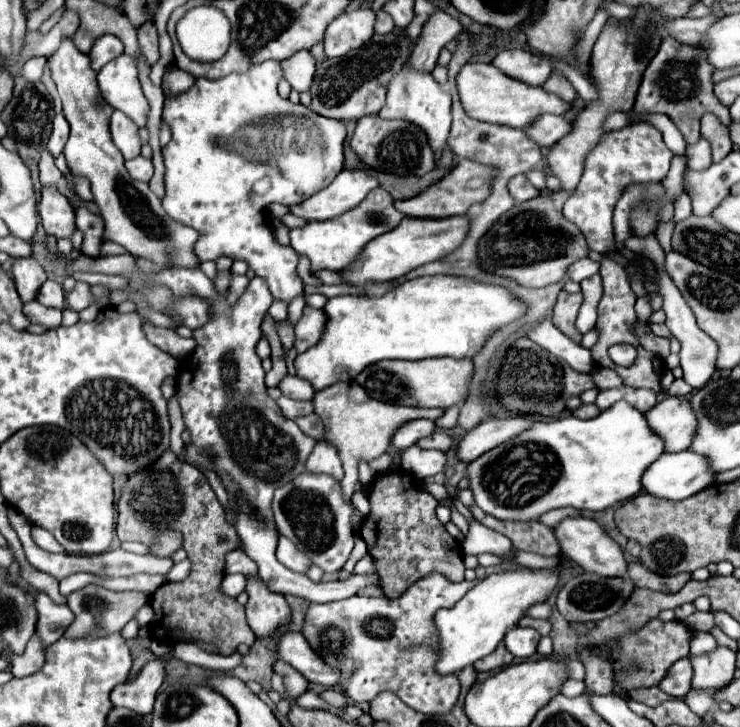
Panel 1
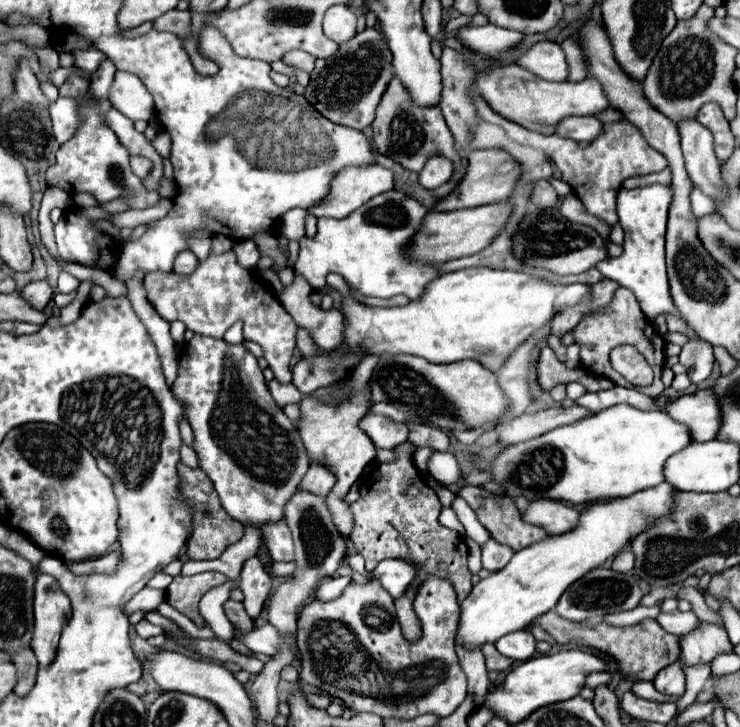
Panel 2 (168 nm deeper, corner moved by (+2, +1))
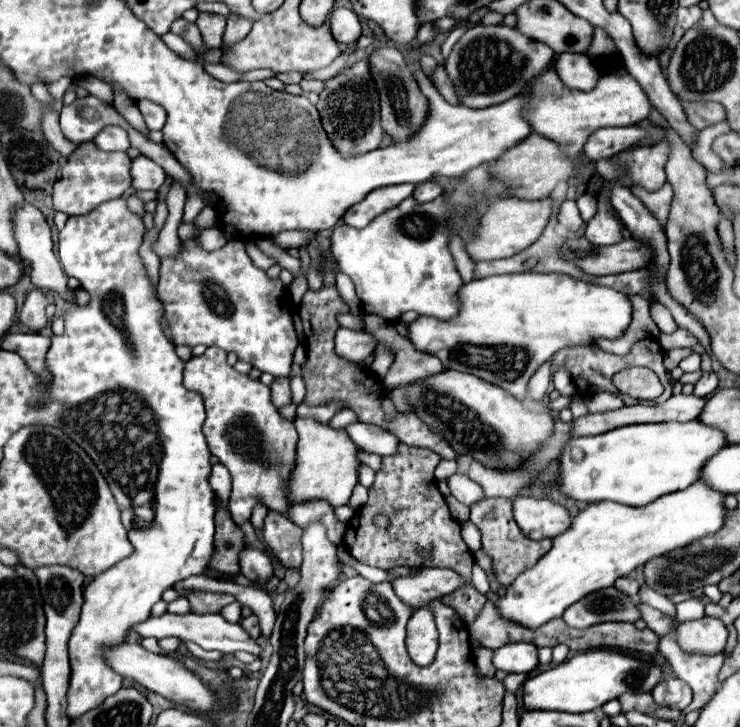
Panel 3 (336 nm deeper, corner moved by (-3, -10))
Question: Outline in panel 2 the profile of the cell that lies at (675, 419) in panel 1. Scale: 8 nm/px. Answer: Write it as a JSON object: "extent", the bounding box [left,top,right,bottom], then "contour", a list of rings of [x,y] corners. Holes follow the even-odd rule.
{"extent":[664,389,720,441],"contour":[[[710,389],[676,397],[668,403],[664,413],[684,423],[692,441],[712,441],[720,427],[720,407]]]}

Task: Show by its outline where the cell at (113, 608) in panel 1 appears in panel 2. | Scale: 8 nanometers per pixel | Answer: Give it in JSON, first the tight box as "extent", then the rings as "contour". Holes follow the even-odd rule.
{"extent":[124,587,164,615],"contour":[[[144,587],[140,593],[136,593],[128,601],[128,605],[124,605],[124,613],[126,615],[132,615],[136,611],[154,611],[162,601],[164,601],[164,591]]]}

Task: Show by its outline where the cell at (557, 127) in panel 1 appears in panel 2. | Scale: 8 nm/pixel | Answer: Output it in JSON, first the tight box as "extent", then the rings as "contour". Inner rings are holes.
{"extent":[556,117,602,141],"contour":[[[566,117],[558,123],[556,135],[568,137],[574,141],[592,141],[600,135],[602,123],[596,117]]]}

